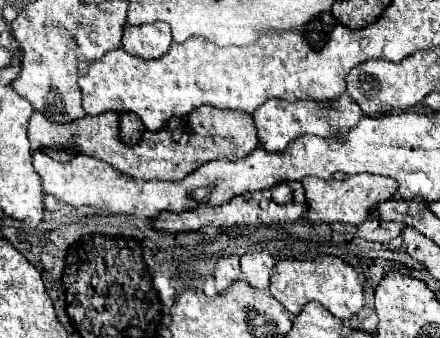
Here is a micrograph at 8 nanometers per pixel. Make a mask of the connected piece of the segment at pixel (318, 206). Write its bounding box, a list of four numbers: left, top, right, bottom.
[301,175,397,225]

